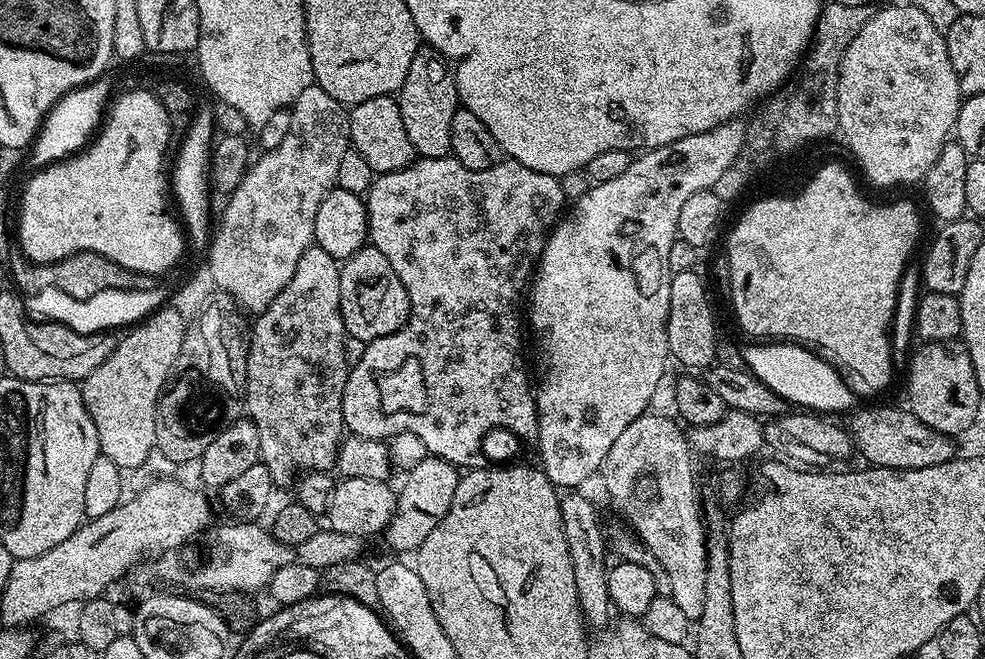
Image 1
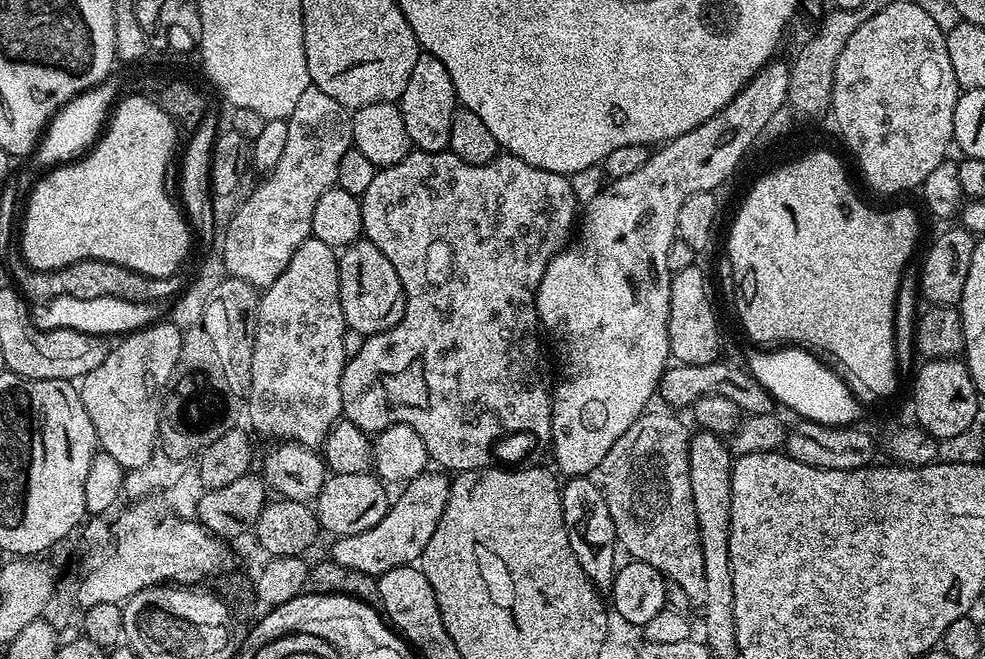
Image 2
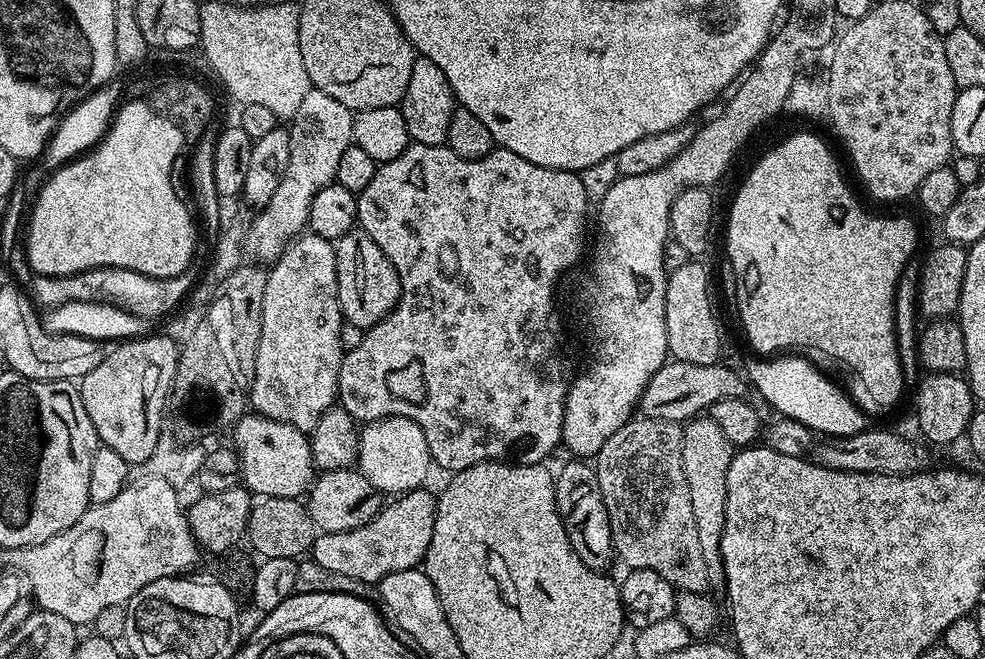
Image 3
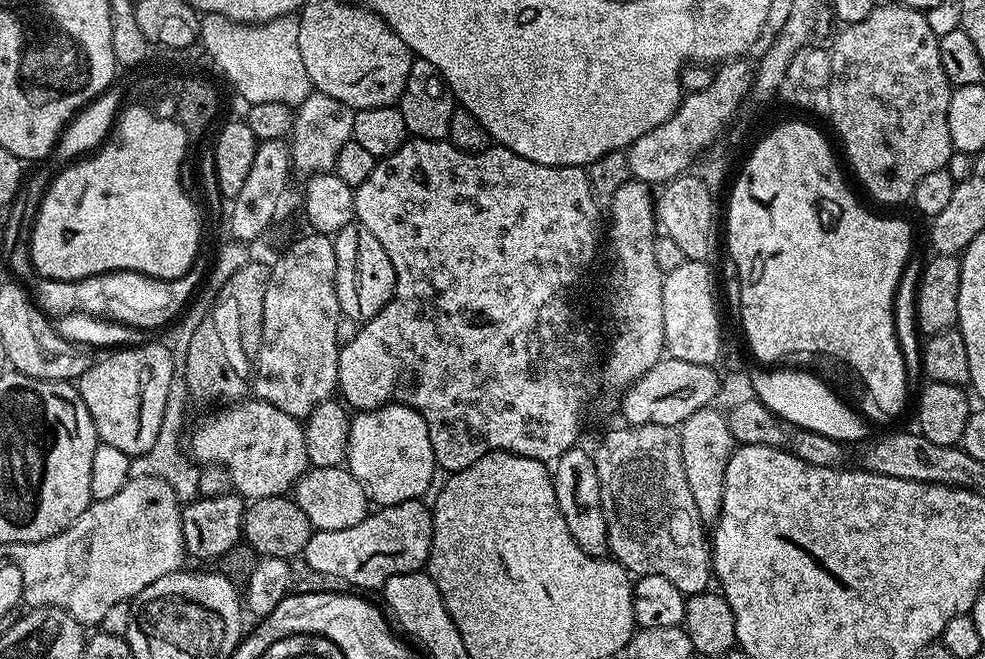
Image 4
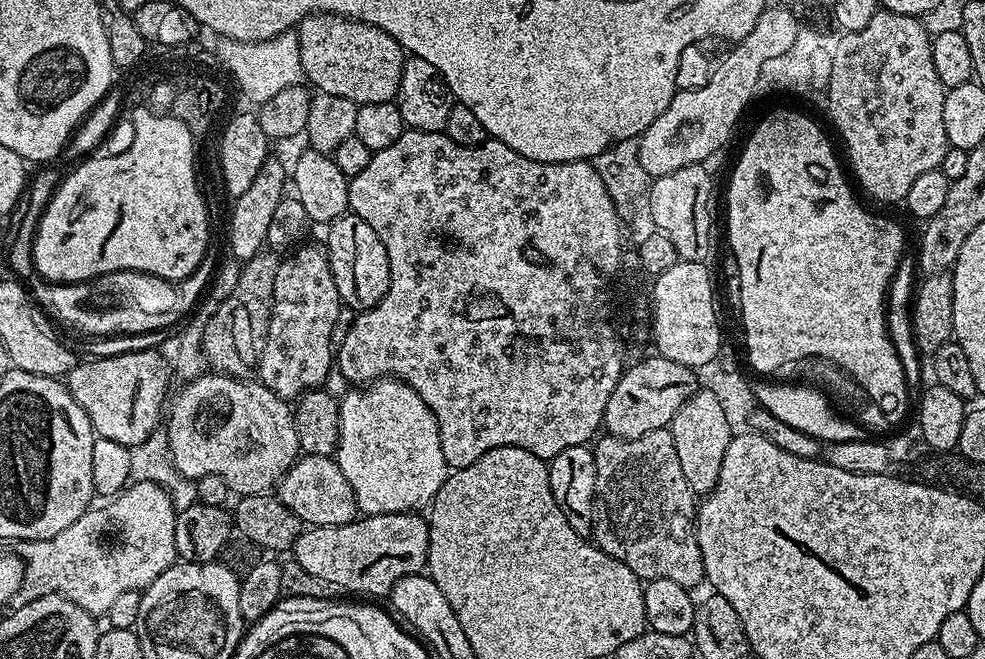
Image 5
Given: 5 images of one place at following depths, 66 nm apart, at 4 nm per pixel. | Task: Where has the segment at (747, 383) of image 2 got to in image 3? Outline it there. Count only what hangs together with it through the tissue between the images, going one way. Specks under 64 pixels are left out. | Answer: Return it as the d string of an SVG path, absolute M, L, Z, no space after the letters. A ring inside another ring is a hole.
M681 360L665 362L650 378L646 390L640 396L639 411L645 417L658 420L687 422L707 413L714 402L719 400L739 400L745 395L746 380L743 375L726 370L718 362L715 364L691 364Z

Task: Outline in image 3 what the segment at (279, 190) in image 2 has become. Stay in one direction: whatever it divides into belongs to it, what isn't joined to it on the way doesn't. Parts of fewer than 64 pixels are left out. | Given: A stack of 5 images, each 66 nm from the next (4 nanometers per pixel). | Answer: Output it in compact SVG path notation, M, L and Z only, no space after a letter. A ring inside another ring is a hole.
M309 87L306 98L302 98L302 106L298 106L298 114L294 114L290 121L290 162L286 162L286 174L282 174L282 182L278 184L278 190L274 190L274 198L266 202L263 208L255 213L256 216L246 228L246 252L250 257L257 256L260 260L274 262L289 243L296 239L308 228L308 215L310 214L310 202L314 202L314 194L322 190L328 184L335 181L338 174L338 161L346 146L352 144L352 118L353 112L338 98L330 98L322 90Z

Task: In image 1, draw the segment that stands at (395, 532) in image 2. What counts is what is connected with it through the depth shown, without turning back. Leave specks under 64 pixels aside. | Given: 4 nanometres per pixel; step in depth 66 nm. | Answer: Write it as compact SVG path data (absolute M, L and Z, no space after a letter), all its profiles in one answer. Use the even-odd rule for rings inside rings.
M440 454L425 456L418 466L407 469L404 485L399 485L396 497L396 513L392 515L392 523L386 529L388 544L396 552L415 553L416 549L426 542L426 534L442 522L446 510L450 510L450 502L454 502L454 490L458 490L461 473L456 465L444 459Z

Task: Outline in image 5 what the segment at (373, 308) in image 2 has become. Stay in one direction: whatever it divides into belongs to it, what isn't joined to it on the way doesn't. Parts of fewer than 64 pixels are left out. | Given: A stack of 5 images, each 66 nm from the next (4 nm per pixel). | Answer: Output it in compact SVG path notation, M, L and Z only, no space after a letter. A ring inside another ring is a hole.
M345 214L327 225L326 232L328 232L328 244L326 243L328 261L330 270L334 274L334 286L338 286L341 305L345 309L353 308L353 313L356 314L378 306L378 302L382 302L382 298L390 286L390 262L386 258L386 246L382 246L382 238L378 238L378 234L374 234L374 226L362 222L362 218Z

